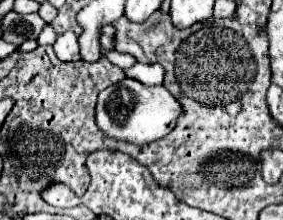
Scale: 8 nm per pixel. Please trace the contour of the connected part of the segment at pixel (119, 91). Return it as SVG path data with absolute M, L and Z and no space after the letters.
M124 79L118 83L118 87L114 87L114 91L110 89L110 97L104 97L104 105L110 107L110 111L132 109L130 115L96 115L96 121L98 121L98 127L108 137L116 137L116 139L122 139L122 141L134 143L134 145L148 145L160 137L168 135L180 115L180 105L166 87L162 87L162 85L148 87L134 79Z

